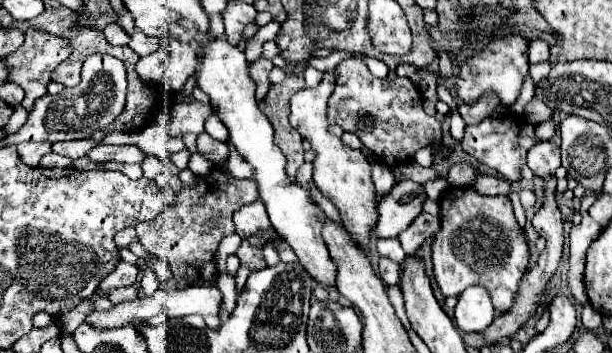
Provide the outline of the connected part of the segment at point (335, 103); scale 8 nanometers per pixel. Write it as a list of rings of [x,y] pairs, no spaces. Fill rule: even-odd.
[[[359,55],[343,59],[337,65],[337,85],[327,103],[327,119],[331,125],[355,133],[363,145],[389,167],[409,163],[421,147],[441,141],[441,123],[423,111],[421,93],[411,79],[377,79],[369,73]]]

